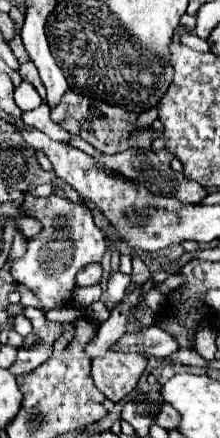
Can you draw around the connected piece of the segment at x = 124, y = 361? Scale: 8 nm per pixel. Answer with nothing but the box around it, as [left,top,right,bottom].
[91,351,147,403]

